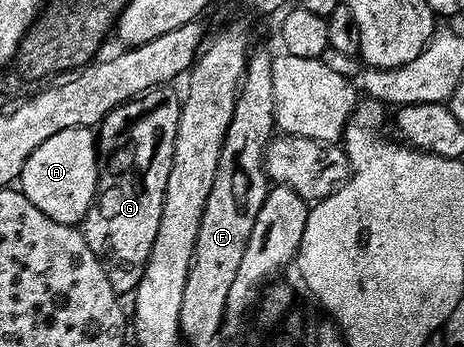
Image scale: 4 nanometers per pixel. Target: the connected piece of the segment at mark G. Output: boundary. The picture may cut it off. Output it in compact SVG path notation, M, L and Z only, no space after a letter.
M162 85L142 91L137 98L107 113L96 132L97 158L101 166L97 195L79 230L91 253L95 253L103 273L107 273L107 281L111 281L118 293L136 291L159 233L181 116L182 96L175 88Z

